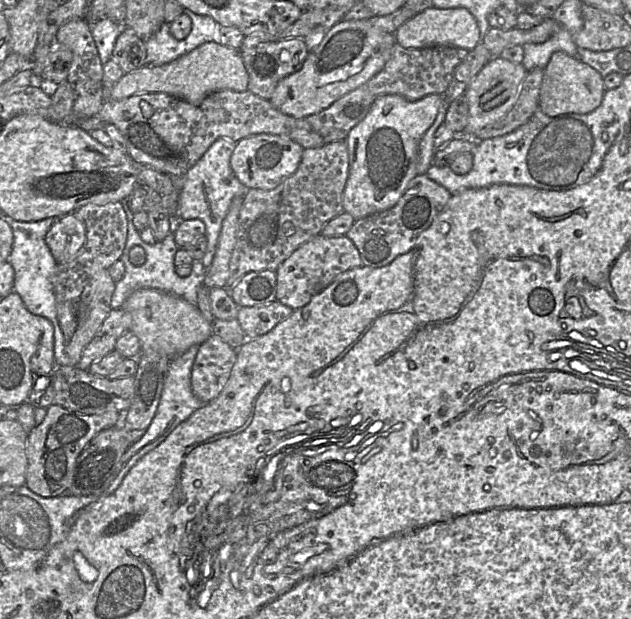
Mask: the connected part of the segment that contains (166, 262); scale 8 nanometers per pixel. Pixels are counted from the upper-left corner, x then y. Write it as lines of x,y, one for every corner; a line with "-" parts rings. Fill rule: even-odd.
127,199
120,201
127,217
127,240
123,249
120,260
124,263
125,273
120,281
115,283
115,290
111,298
111,308
120,309
126,299
136,290
139,289
156,289
162,292
185,299
190,304
197,306
197,292
203,284
206,276
207,268
202,265
202,261
193,260
192,270
187,277
180,277
176,274
174,256
178,250
178,246
174,240
173,232
170,232
163,240
157,241
154,244
144,242
140,237
140,232
133,224
133,213
127,205
-
134,246
140,246
146,254
145,263
141,266
134,266
129,260
129,251

